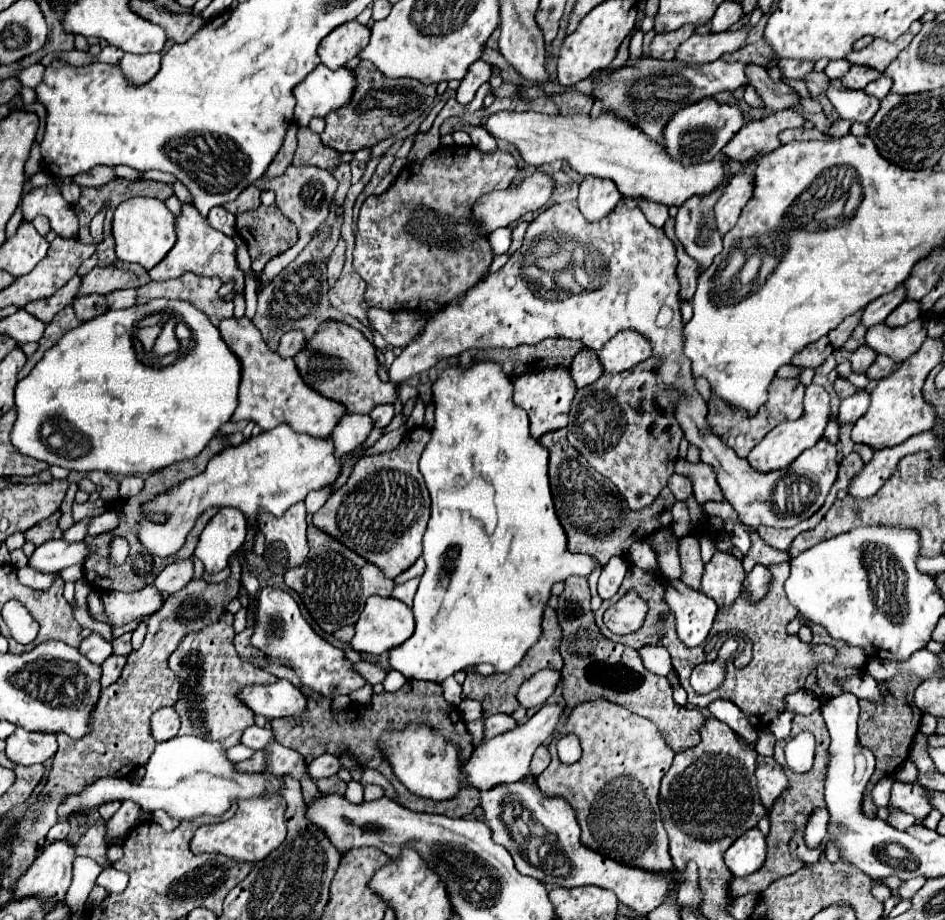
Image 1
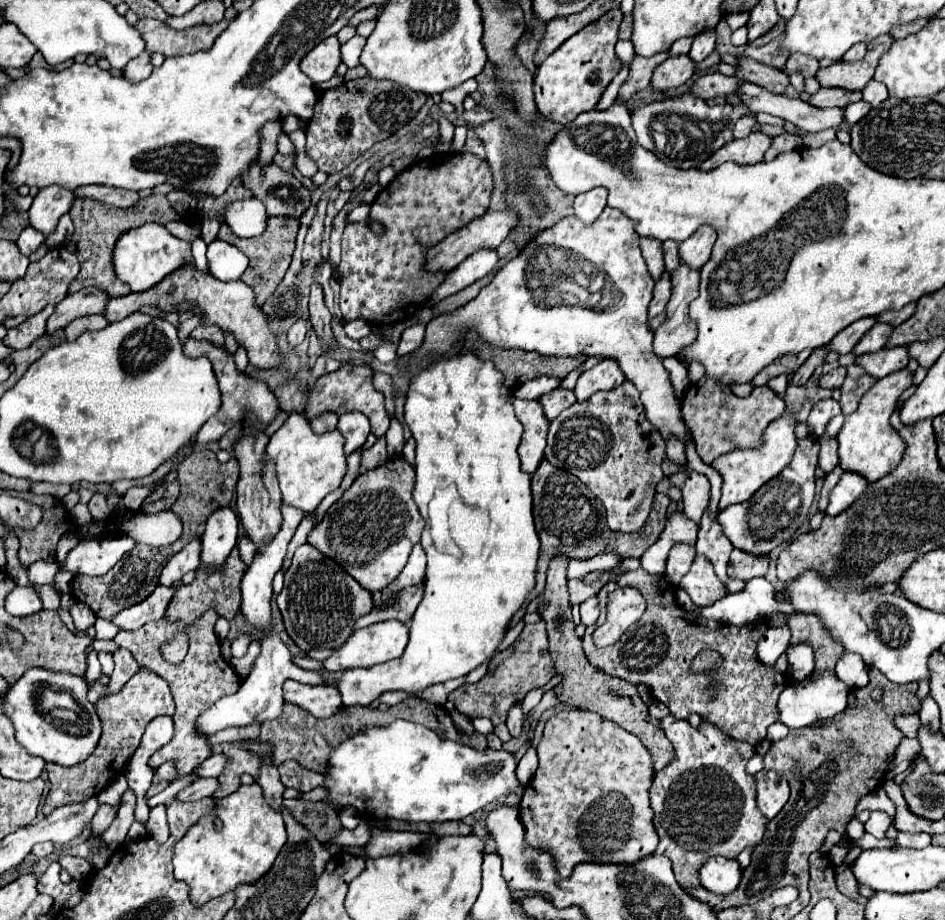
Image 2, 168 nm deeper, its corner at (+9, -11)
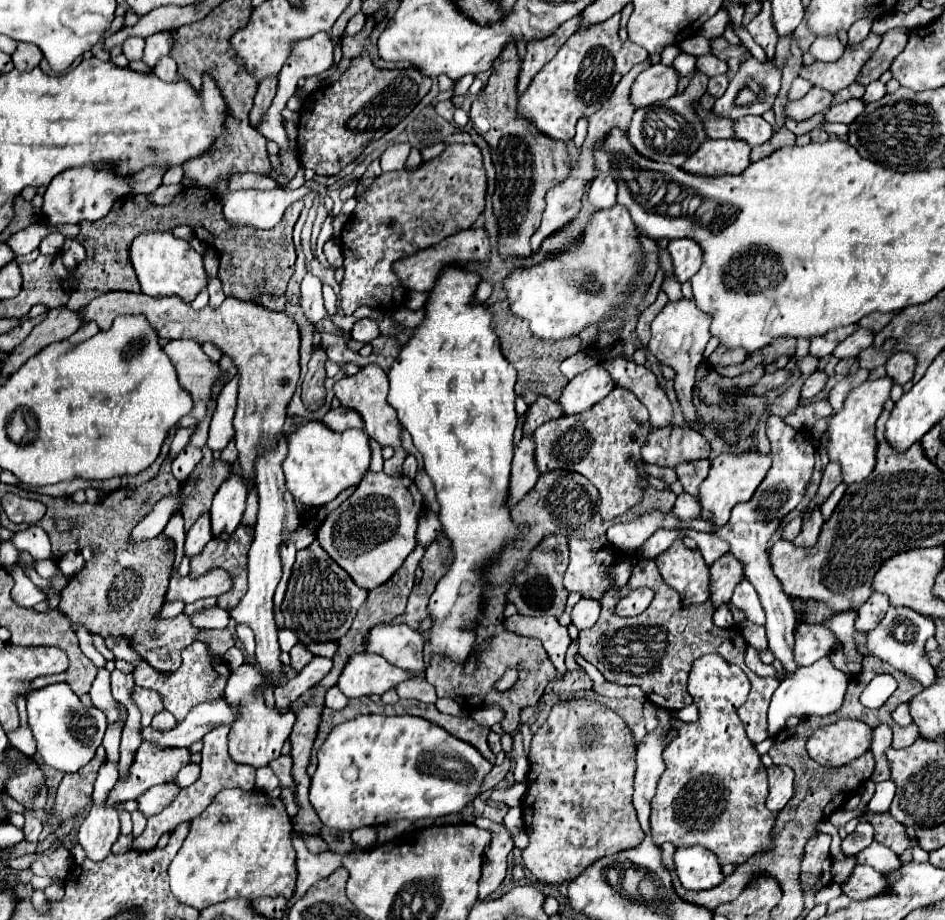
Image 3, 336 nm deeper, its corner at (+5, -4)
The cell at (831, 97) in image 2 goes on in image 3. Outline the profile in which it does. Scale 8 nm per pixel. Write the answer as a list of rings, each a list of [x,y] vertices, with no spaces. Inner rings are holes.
[[[812,87],[802,99],[788,103],[786,113],[788,113],[788,117],[802,121],[802,119],[808,119],[808,117],[812,117],[812,115],[822,113],[824,109],[828,109],[830,103],[832,103],[832,99],[834,99],[834,93],[826,93],[824,89]]]

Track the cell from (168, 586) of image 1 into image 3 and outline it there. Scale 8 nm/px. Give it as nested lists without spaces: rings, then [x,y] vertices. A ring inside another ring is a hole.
[[[204,513],[198,517],[198,521],[192,525],[192,529],[186,533],[186,543],[184,543],[184,555],[188,559],[196,557],[196,553],[202,553],[206,543],[212,539],[210,531],[210,515]]]

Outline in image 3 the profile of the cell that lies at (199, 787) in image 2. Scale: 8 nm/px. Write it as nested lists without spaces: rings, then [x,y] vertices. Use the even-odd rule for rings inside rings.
[[[162,783],[158,787],[150,787],[142,797],[138,797],[138,809],[150,817],[160,813],[166,805],[170,805],[170,801],[174,801],[174,797],[180,793],[180,785],[174,783]]]

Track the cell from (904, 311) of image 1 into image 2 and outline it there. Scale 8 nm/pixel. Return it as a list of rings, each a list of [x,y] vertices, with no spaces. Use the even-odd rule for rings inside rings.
[[[874,324],[874,326],[862,336],[862,340],[854,346],[852,354],[854,354],[854,356],[862,356],[862,354],[878,352],[878,350],[886,344],[890,332],[892,332],[892,328],[890,328],[888,324]]]

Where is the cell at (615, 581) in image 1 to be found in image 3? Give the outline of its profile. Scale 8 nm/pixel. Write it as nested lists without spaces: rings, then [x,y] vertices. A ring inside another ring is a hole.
[[[580,599],[572,611],[572,623],[578,629],[588,629],[598,621],[600,603],[596,599]]]

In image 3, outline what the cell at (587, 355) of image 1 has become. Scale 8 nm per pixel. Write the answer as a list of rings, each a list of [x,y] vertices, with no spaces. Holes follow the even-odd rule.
[[[538,397],[538,401],[528,409],[524,433],[534,433],[542,423],[558,417],[562,417],[562,405],[558,405],[558,401],[550,401],[550,397]]]

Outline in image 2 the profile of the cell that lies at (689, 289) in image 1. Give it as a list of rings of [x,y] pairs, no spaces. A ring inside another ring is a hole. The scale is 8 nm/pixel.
[[[668,274],[662,276],[662,280],[656,284],[654,288],[654,296],[652,296],[652,302],[648,306],[648,328],[654,332],[662,320],[664,320],[664,310],[666,310],[666,304],[670,300],[670,292],[672,292],[672,284],[670,284],[670,278]]]

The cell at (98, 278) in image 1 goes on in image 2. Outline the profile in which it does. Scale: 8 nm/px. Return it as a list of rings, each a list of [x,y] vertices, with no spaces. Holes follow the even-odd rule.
[[[84,288],[76,294],[66,296],[46,322],[46,334],[52,334],[58,328],[66,328],[72,320],[90,314],[102,314],[108,296],[96,288]]]

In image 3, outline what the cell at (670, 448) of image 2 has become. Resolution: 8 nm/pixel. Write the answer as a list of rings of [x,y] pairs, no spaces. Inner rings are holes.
[[[624,357],[604,359],[604,365],[610,371],[616,385],[630,389],[634,395],[638,395],[638,399],[642,399],[642,403],[650,411],[650,421],[654,429],[672,425],[672,405],[650,369]]]

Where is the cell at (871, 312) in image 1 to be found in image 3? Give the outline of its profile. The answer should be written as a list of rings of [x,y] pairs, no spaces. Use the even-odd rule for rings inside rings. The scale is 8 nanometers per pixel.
[[[848,325],[848,327],[838,327],[838,329],[832,329],[830,333],[822,335],[822,337],[816,337],[810,341],[810,355],[814,357],[826,357],[830,355],[850,333],[854,333],[858,329],[858,325]]]

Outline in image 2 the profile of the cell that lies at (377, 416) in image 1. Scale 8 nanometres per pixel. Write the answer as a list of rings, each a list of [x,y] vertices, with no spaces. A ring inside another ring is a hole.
[[[360,412],[342,414],[338,418],[336,428],[346,438],[346,454],[352,454],[354,450],[362,448],[362,444],[366,442],[366,438],[370,434],[370,424],[368,424],[366,416],[362,416]]]

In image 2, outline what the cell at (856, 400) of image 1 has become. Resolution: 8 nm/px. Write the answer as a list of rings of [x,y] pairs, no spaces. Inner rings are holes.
[[[822,436],[820,438],[820,462],[818,466],[824,470],[824,474],[830,474],[838,464],[838,442],[832,438]]]

